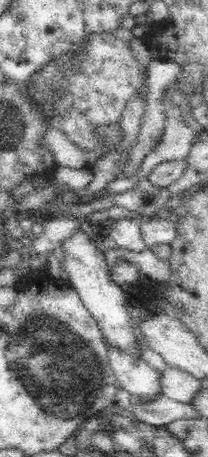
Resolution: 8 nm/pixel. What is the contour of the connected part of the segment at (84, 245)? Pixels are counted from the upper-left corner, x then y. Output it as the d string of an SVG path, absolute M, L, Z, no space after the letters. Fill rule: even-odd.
M80 229L68 239L63 240L61 244L65 253L65 259L63 259L65 271L69 273L69 279L78 292L81 302L99 322L99 328L103 331L106 343L121 345L122 349L130 350L140 356L140 345L135 335L136 325L130 321L127 309L123 306L124 291L113 282L109 275L108 259L105 259L103 251L97 247L99 243L93 242L93 239L91 240L91 237Z

